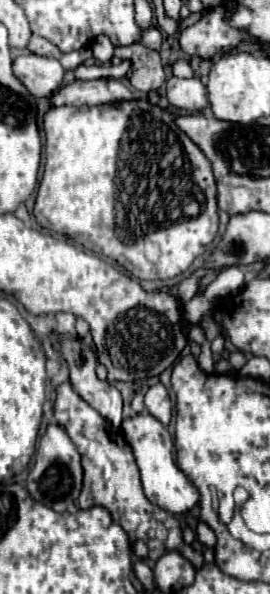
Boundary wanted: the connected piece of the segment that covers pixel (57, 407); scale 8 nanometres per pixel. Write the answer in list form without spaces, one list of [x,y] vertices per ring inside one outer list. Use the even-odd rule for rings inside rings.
[[[60,383],[56,387],[56,403],[54,403],[54,417],[56,421],[66,429],[70,439],[76,443],[80,455],[82,455],[82,467],[84,467],[84,489],[78,497],[78,507],[88,509],[92,505],[106,507],[112,513],[114,523],[118,523],[134,543],[136,539],[142,539],[150,553],[148,559],[156,561],[160,555],[166,551],[178,551],[190,563],[198,569],[204,565],[202,553],[196,553],[190,545],[184,543],[182,539],[182,529],[178,519],[162,511],[158,505],[152,505],[144,491],[142,491],[142,481],[140,481],[140,469],[134,461],[132,449],[126,443],[126,439],[110,429],[110,423],[96,411],[92,409],[74,389],[70,383]]]

